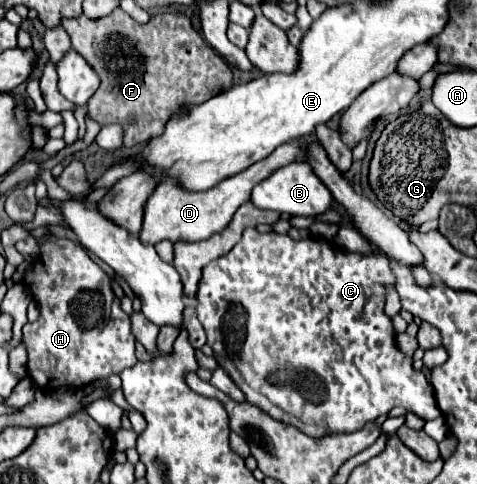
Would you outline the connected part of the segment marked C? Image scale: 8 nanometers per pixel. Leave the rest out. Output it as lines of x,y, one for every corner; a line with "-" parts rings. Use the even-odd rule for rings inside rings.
254,227
244,229
240,243
228,251
228,255
222,255
220,259
214,259
204,267
204,275
200,279
198,287
198,319
206,329
208,345
214,349
214,357
218,365
232,377
232,381
246,393
248,403
260,407
264,413
268,413
274,419
280,419
284,423
290,423
304,431
310,437
322,437
328,433
340,433
340,431
356,431
364,427
368,421
374,421
376,417
388,413
392,407
400,405
406,411
416,413
424,421
436,419
442,415
440,407
436,407
436,397
432,391
432,385
426,381
422,371
414,371
412,357
406,357
396,347
396,333
392,319
384,313
384,285
392,283
392,271
388,267
388,259
382,255
360,255
344,251
342,247
336,247
330,241
324,239
300,239
294,241
288,235
278,233
260,233

